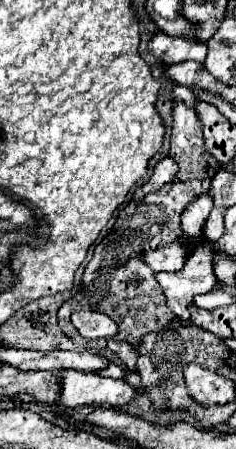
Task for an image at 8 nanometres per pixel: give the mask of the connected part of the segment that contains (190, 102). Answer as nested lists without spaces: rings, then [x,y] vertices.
[[[175,86],[173,92],[171,92],[171,96],[173,96],[175,102],[183,102],[187,106],[195,106],[197,104],[197,98],[191,94],[191,90],[183,88],[183,86]]]

